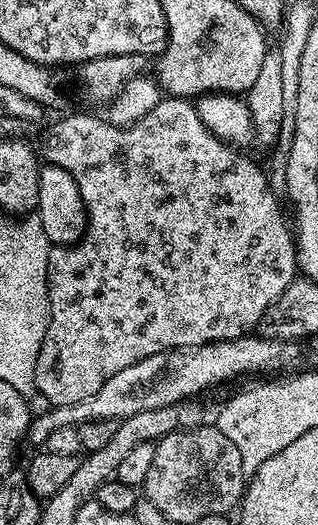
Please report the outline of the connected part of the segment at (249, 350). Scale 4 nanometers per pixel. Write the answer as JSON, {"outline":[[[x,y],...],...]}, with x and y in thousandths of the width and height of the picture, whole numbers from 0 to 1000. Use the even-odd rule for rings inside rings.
{"outline":[[[774,638],[752,646],[723,650],[667,650],[648,657],[619,657],[607,665],[531,665],[519,672],[491,672],[462,684],[437,684],[437,691],[412,691],[412,699],[387,699],[387,707],[349,714],[299,752],[274,752],[274,760],[248,760],[248,768],[220,771],[186,771],[157,777],[157,787],[129,787],[101,796],[91,804],[91,823],[85,827],[88,846],[138,850],[142,840],[186,813],[214,810],[248,811],[267,802],[308,802],[311,798],[349,798],[371,804],[412,790],[437,790],[447,783],[487,783],[500,775],[538,775],[566,764],[591,764],[632,752],[642,741],[657,741],[667,733],[689,733],[701,726],[720,726],[730,718],[752,718],[764,710],[840,710],[846,714],[855,703],[877,703],[903,693],[909,686],[934,672],[937,659],[906,650],[868,650],[840,646],[818,638]]]}

